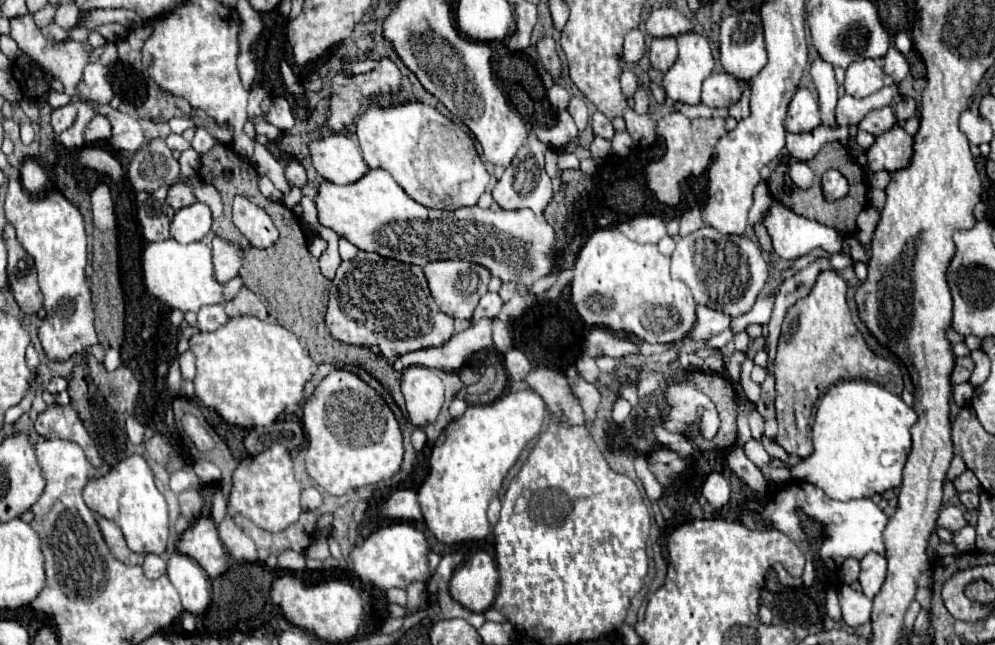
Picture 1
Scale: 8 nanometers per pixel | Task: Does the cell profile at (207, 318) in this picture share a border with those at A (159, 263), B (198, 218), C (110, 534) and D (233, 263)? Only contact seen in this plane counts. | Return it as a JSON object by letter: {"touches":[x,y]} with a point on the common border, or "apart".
{"A":{"touches":[208,305]},"B":"apart","C":"apart","D":"apart"}

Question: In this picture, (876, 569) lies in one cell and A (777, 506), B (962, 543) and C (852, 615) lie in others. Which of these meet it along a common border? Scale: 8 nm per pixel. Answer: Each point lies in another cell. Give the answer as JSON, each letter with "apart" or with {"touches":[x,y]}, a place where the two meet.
{"A":{"touches":[872,550]},"B":"apart","C":{"touches":[866,595]}}

